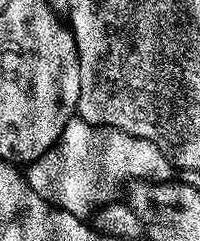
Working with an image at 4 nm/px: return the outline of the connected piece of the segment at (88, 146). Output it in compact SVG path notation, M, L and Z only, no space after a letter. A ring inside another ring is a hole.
M80 117L67 121L59 141L35 162L28 164L25 180L52 207L88 220L96 208L114 202L130 181L147 179L169 181L174 178L175 164L158 143L135 137L114 127L100 127Z

